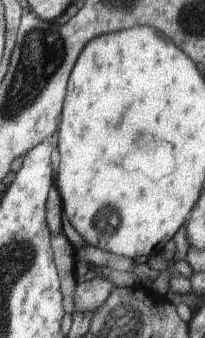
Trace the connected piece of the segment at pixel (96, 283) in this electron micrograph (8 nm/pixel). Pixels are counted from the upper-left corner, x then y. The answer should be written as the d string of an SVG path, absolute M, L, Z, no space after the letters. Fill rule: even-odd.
M97 275L92 280L80 283L74 291L74 311L94 311L110 299L115 285L105 276Z

